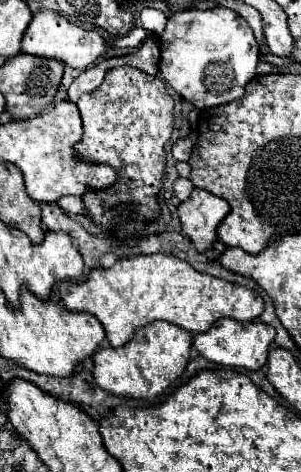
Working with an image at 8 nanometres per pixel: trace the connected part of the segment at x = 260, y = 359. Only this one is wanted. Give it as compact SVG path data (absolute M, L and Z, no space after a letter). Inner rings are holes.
M222 318L208 332L194 334L192 344L210 362L216 362L222 366L260 370L268 360L268 350L274 336L276 336L276 330L264 322L238 322L234 318Z

